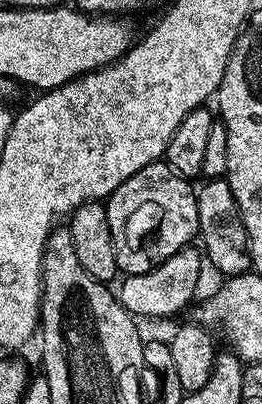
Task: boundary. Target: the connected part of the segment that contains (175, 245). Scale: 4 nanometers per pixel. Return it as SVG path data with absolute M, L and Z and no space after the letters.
M164 160L140 168L112 191L104 205L118 269L126 276L156 269L176 252L187 249L198 234L195 187Z

